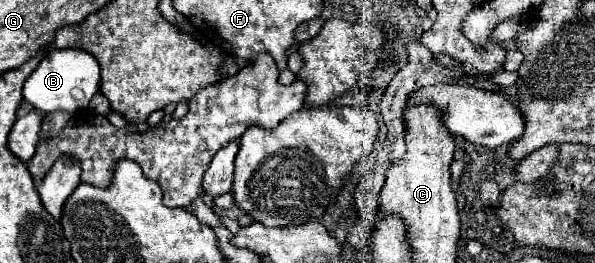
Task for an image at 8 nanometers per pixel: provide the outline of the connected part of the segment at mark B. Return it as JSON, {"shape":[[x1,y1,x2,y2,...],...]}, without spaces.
{"shape":[[65,48,49,50,39,66,31,72,23,86,23,98,43,114,51,112,69,112,75,114,85,110,93,94,99,92,99,62,85,50]]}

